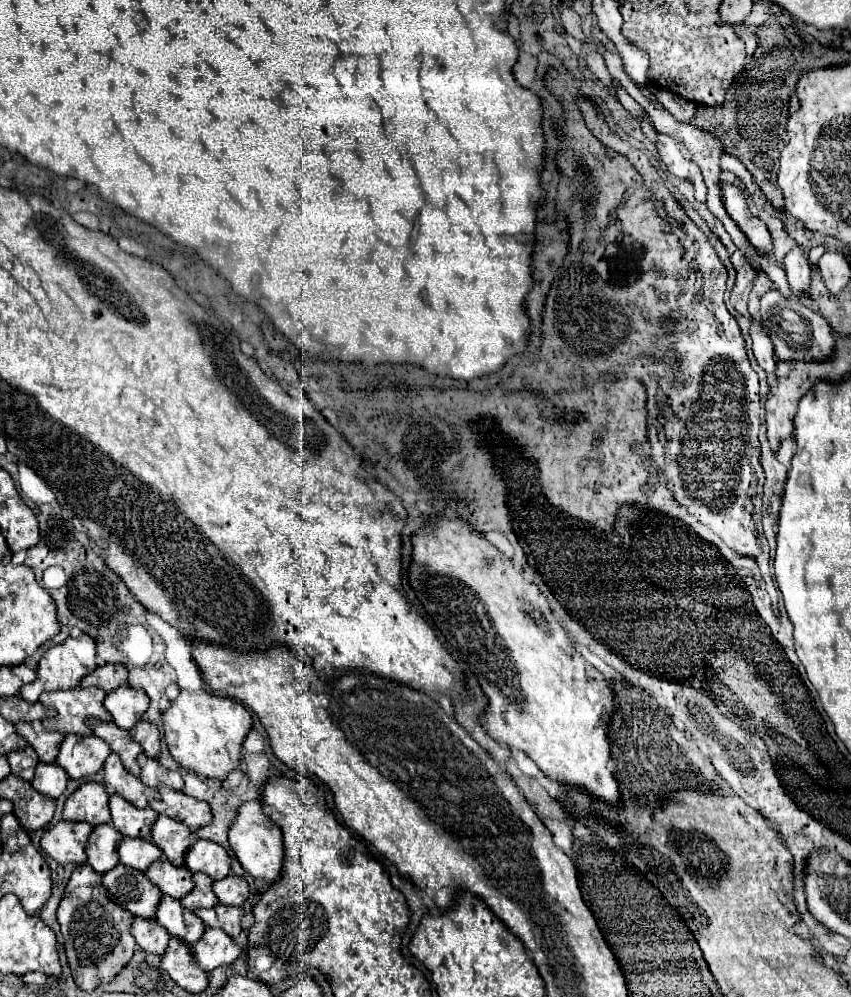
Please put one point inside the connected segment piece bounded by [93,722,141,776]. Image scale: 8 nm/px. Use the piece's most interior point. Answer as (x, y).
(121, 743)

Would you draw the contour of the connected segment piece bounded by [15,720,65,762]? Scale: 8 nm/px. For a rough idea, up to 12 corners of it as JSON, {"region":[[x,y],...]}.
{"region":[[21,722],[17,732],[35,748],[41,762],[55,762],[63,734],[41,722]]}

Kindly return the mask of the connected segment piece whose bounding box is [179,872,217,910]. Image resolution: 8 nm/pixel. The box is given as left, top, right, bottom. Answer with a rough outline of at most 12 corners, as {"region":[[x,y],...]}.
{"region":[[201,872],[193,874],[195,888],[179,902],[187,910],[213,908],[217,896],[213,880]]}

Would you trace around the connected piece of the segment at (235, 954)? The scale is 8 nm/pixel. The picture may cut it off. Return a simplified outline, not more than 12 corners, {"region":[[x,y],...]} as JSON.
{"region":[[217,928],[193,944],[205,972],[233,964],[241,946]]}

